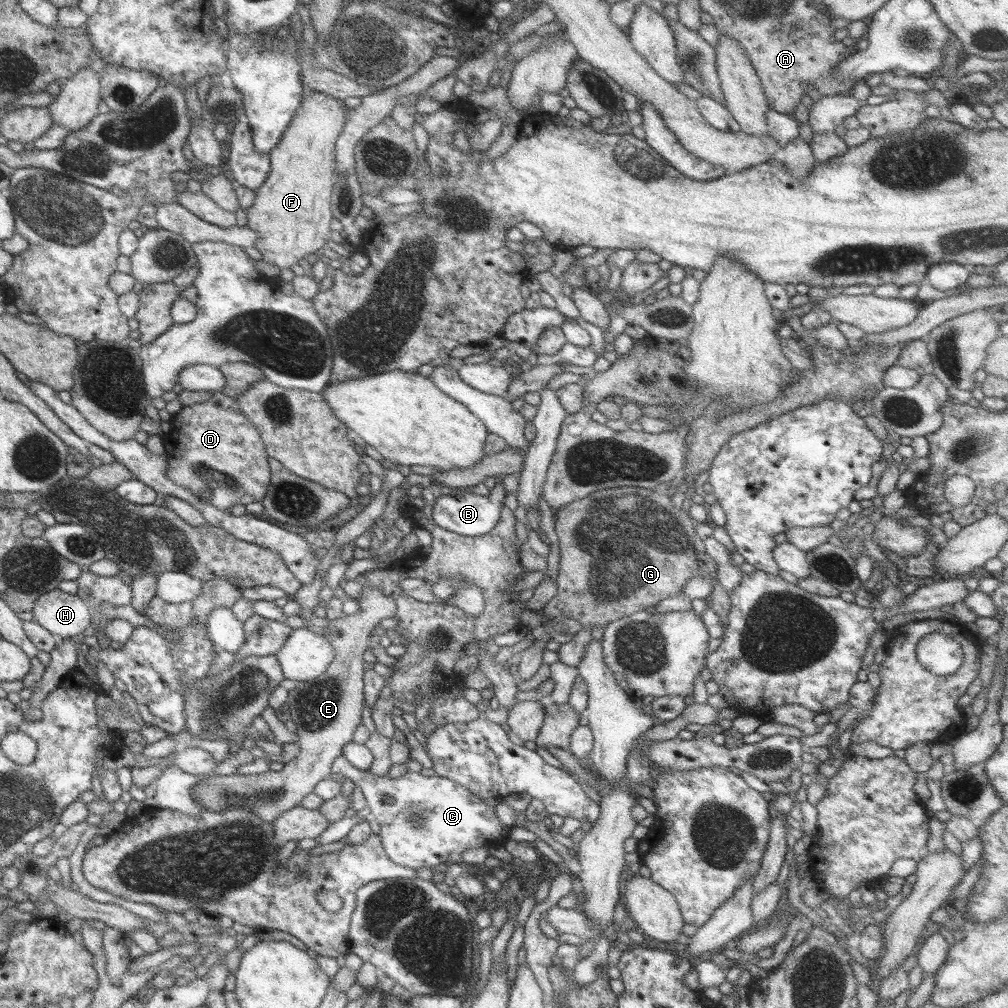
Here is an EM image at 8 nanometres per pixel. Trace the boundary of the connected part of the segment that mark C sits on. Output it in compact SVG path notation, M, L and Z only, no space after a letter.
M342 754L332 763L333 777L343 778L347 776L360 788L361 796L366 800L370 809L370 818L380 824L380 837L383 852L388 859L400 866L418 870L418 868L430 868L432 870L443 869L451 862L450 854L461 854L476 848L496 848L503 850L509 838L510 828L504 825L496 816L495 801L486 802L482 797L471 793L465 786L456 784L453 780L436 775L422 775L408 771L398 778L390 778L386 775L377 776L370 770L358 770L354 768Z

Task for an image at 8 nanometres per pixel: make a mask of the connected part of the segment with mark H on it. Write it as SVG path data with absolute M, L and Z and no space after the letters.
M52 590L37 598L33 621L63 640L86 634L91 628L90 608L77 595Z

